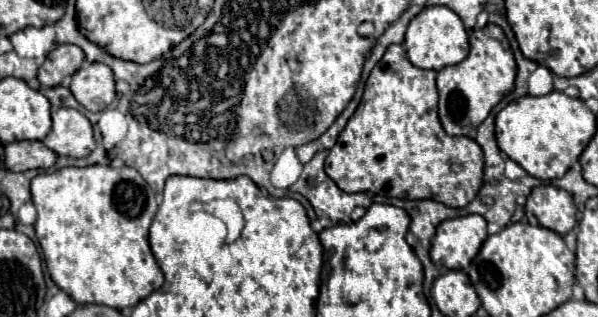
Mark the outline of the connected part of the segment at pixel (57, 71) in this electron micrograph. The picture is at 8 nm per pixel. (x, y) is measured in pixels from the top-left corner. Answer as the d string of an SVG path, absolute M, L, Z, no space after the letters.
M60 44L48 56L38 70L38 80L44 88L62 84L66 76L72 76L84 62L84 52L74 44Z

